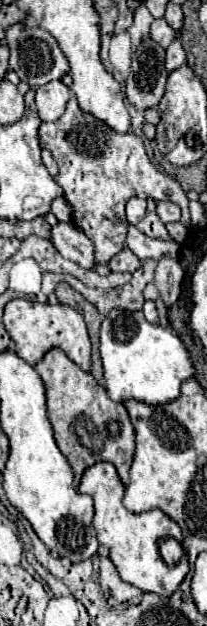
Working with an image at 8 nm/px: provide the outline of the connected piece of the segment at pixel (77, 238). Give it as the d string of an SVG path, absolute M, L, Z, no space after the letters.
M59 222L57 226L53 226L51 242L55 244L57 252L63 258L67 258L87 270L93 270L93 264L95 264L93 242L83 232L79 232L79 228L75 228L73 222Z

